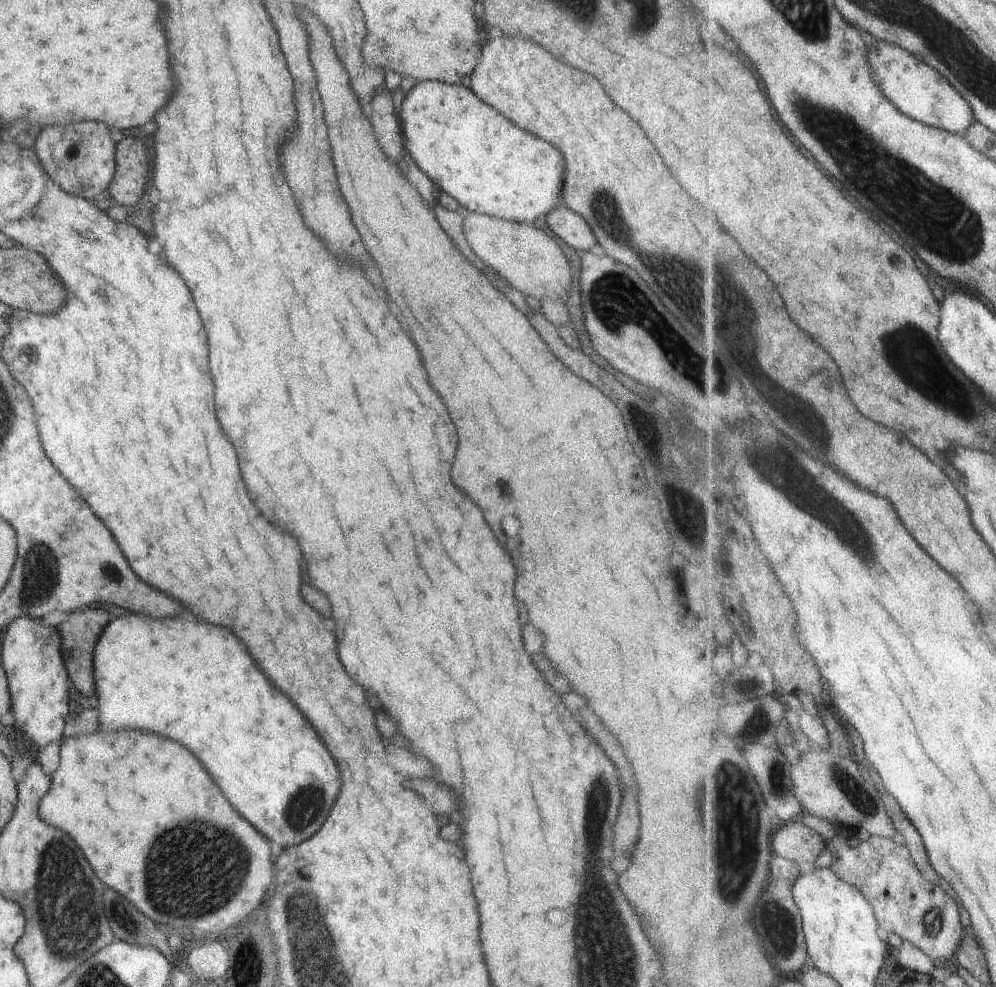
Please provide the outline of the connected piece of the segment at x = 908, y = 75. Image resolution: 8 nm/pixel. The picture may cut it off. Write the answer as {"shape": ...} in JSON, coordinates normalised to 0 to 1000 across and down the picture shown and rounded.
{"shape":[[[883,40],[877,48],[872,48],[872,64],[887,94],[910,118],[967,137],[982,123],[974,104],[962,93],[957,84],[943,71],[922,59],[922,56],[910,51],[910,48]]]}

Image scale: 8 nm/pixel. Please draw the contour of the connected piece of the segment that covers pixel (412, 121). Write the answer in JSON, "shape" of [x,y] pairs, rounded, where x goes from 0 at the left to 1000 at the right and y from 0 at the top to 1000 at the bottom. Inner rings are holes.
{"shape":[[[421,82],[415,87],[406,99],[406,105],[402,109],[402,122],[404,122],[404,134],[406,134],[406,148],[410,152],[410,156],[414,158],[414,162],[422,168],[422,172],[426,172],[426,176],[435,184],[437,193],[446,194],[450,199],[457,201],[466,211],[471,214],[482,216],[485,218],[495,219],[500,222],[508,222],[521,226],[533,226],[540,221],[546,219],[558,210],[568,210],[563,200],[566,174],[566,160],[564,156],[550,144],[524,134],[522,130],[518,130],[512,122],[508,122],[502,113],[498,113],[494,107],[490,107],[488,103],[484,103],[475,91],[470,91],[466,86],[454,87],[452,84],[442,82]]]}

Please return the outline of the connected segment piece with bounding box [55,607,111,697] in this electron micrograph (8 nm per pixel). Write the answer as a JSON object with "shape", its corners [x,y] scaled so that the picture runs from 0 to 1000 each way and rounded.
{"shape":[[[87,615],[74,618],[68,628],[55,635],[61,646],[61,664],[63,665],[63,672],[70,694],[76,697],[80,703],[87,706],[95,705],[93,659],[102,637],[110,629],[110,622],[104,617]]]}

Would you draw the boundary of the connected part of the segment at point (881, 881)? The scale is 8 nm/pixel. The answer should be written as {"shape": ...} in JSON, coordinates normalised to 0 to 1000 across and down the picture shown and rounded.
{"shape":[[[840,840],[840,847],[831,852],[831,859],[837,864],[836,876],[834,877],[849,894],[855,898],[860,898],[869,910],[877,916],[882,930],[886,930],[886,940],[904,946],[904,950],[909,953],[917,954],[923,958],[930,967],[933,967],[940,973],[954,973],[958,971],[962,958],[966,956],[968,946],[974,942],[968,942],[966,936],[966,926],[960,916],[960,912],[942,896],[934,894],[929,889],[926,880],[918,871],[914,858],[904,856],[896,851],[896,847],[888,848],[886,846],[866,846],[863,857],[856,858],[852,854],[853,844],[845,840]]]}

